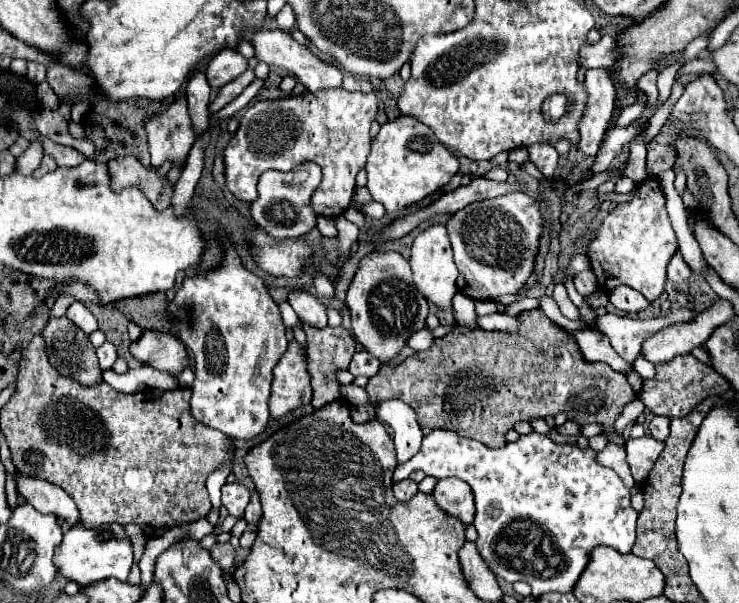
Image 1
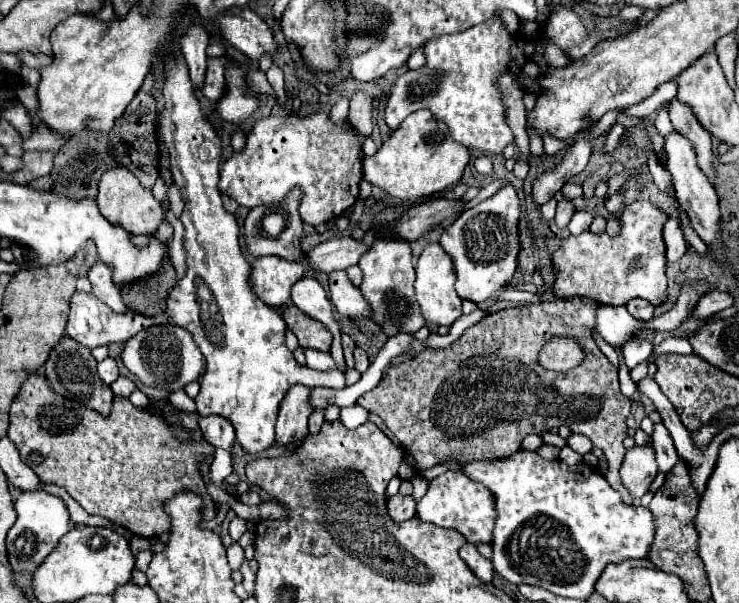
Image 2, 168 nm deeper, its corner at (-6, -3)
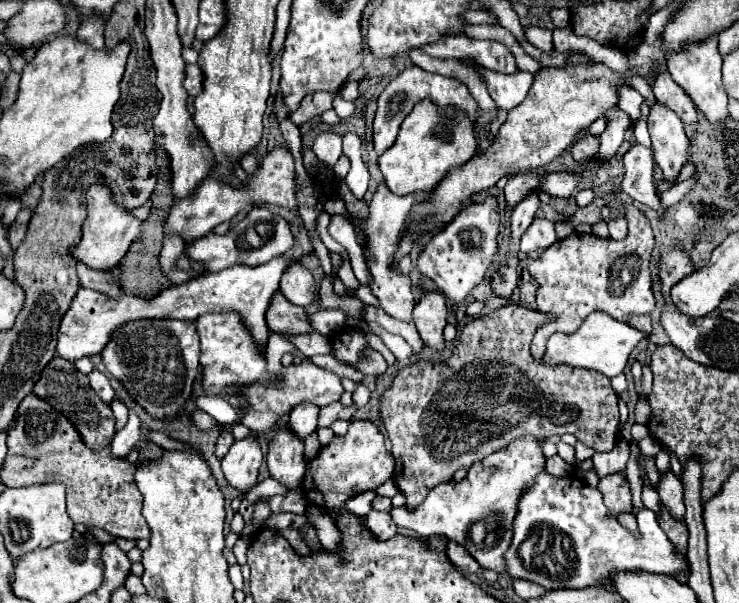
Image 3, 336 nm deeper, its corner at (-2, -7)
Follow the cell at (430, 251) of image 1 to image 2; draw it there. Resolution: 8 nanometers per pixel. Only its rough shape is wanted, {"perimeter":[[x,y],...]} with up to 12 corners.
{"perimeter":[[428,244],[416,262],[416,298],[426,322],[462,316],[452,258]]}

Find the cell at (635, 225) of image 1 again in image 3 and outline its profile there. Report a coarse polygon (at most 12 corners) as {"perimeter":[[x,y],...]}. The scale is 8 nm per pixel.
{"perimeter":[[626,206],[620,242],[572,234],[530,266],[530,344],[604,310],[630,324],[654,310],[648,218]]}

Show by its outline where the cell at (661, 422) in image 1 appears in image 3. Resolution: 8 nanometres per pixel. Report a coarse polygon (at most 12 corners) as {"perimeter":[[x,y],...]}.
{"perimeter":[[662,474],[658,494],[670,516],[684,520],[680,480]]}

